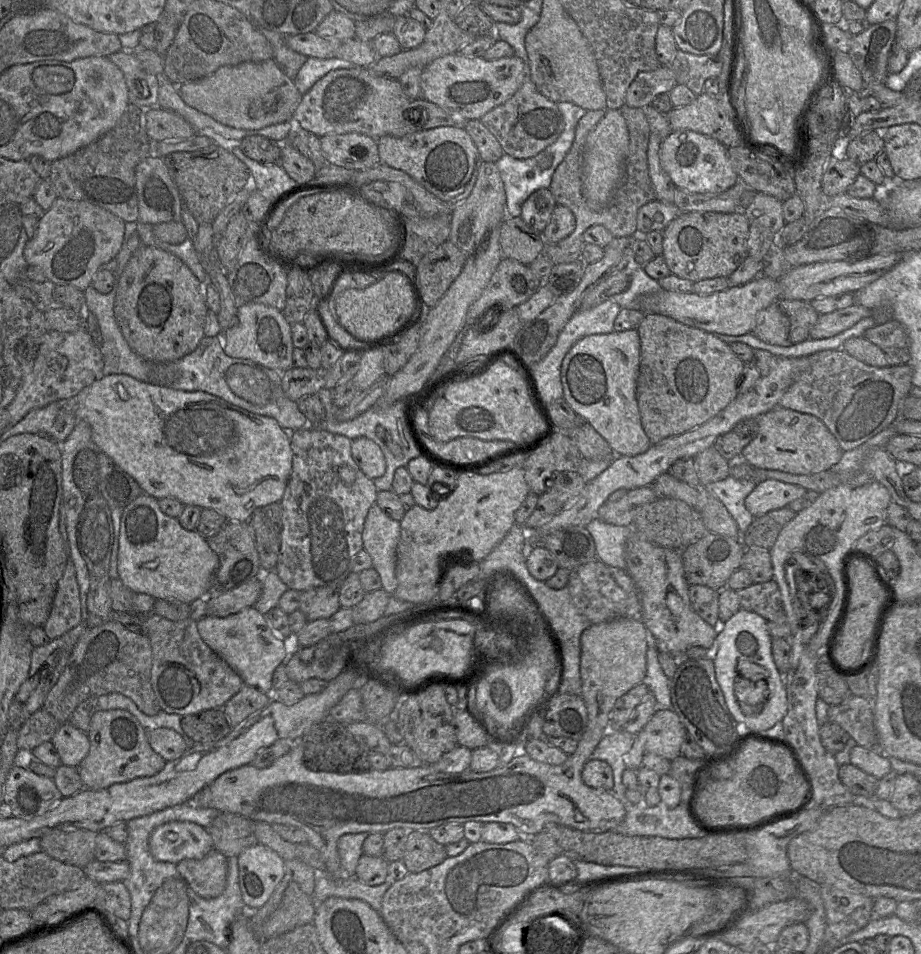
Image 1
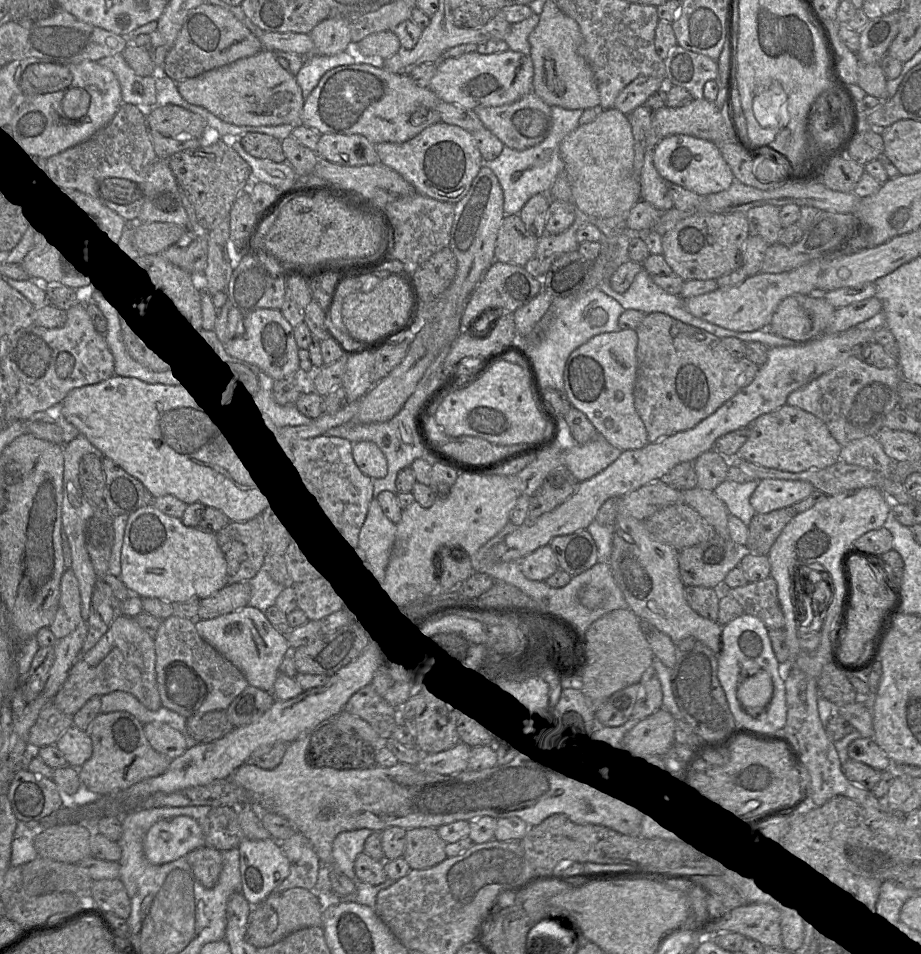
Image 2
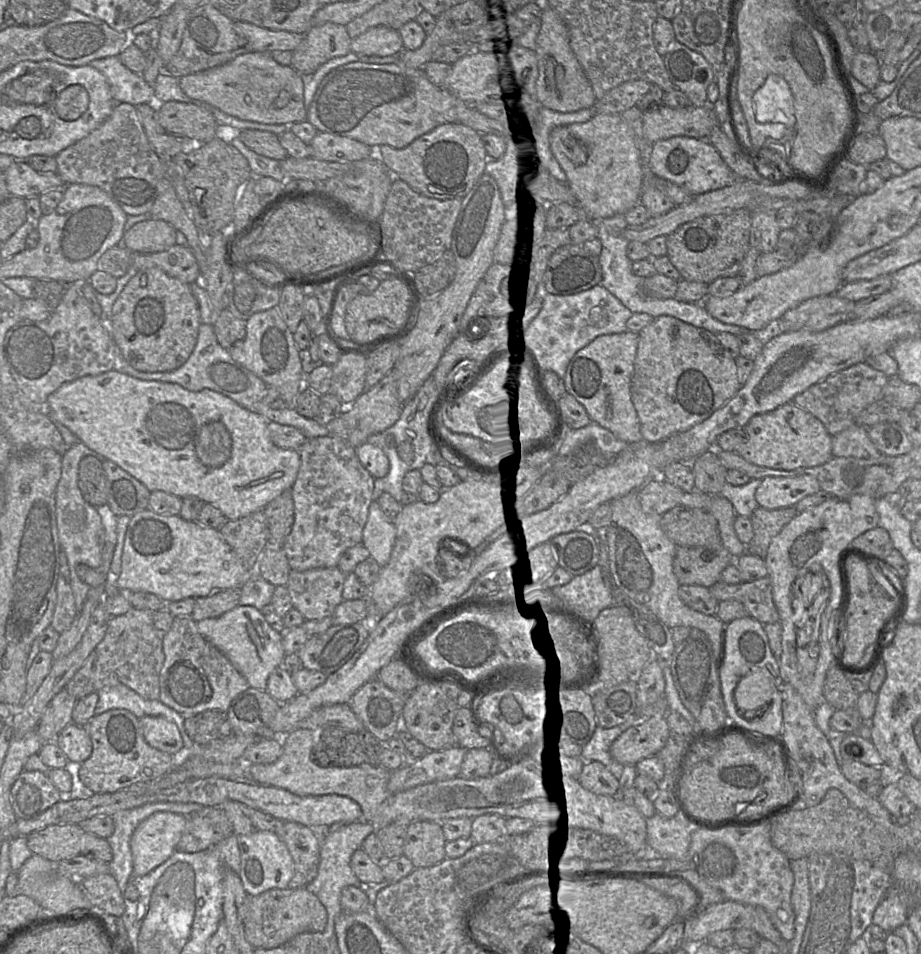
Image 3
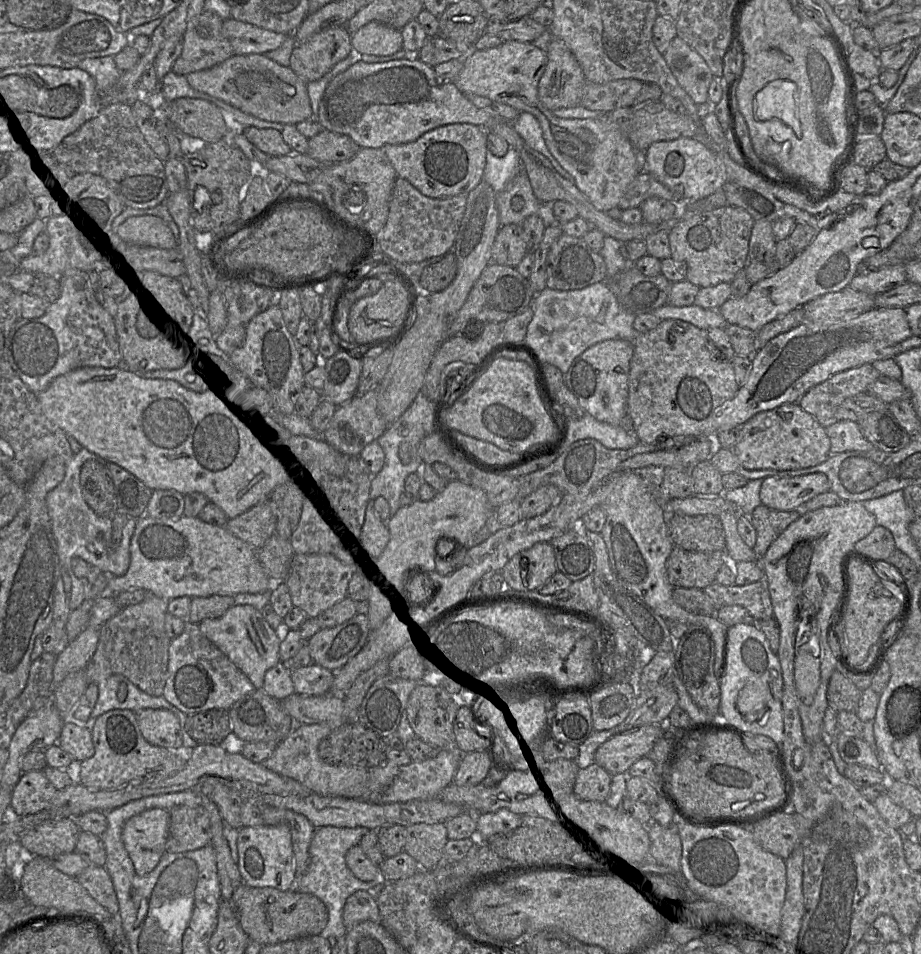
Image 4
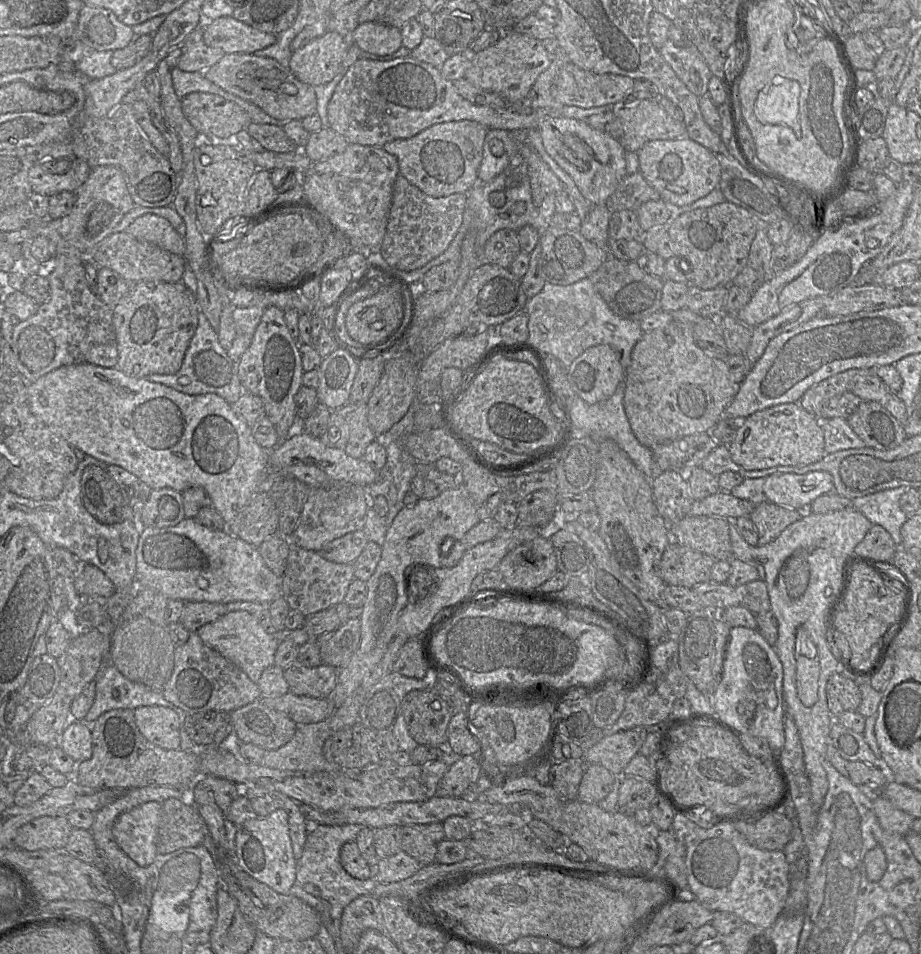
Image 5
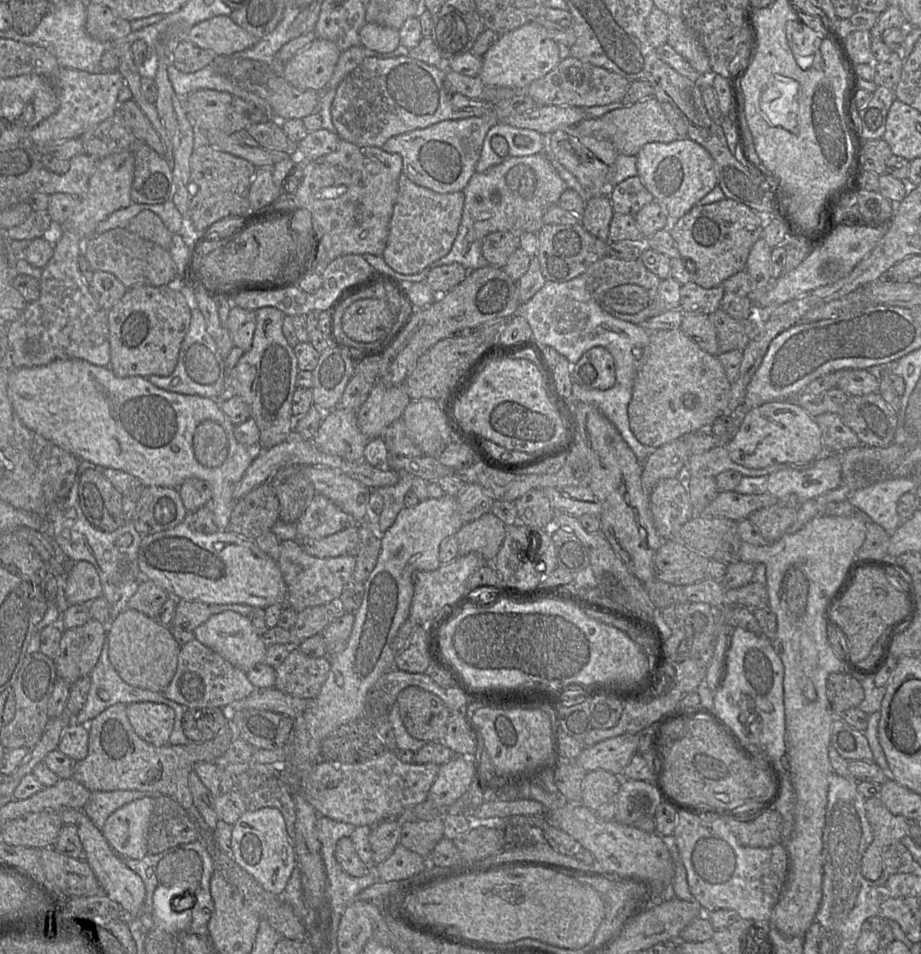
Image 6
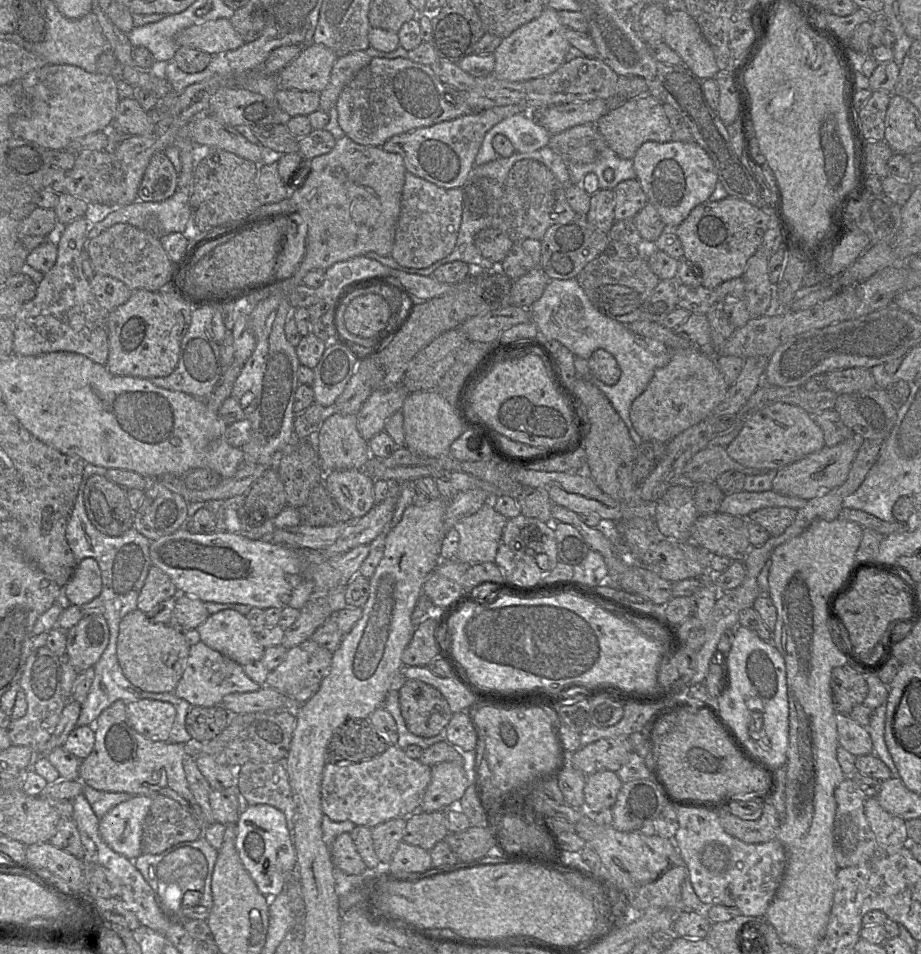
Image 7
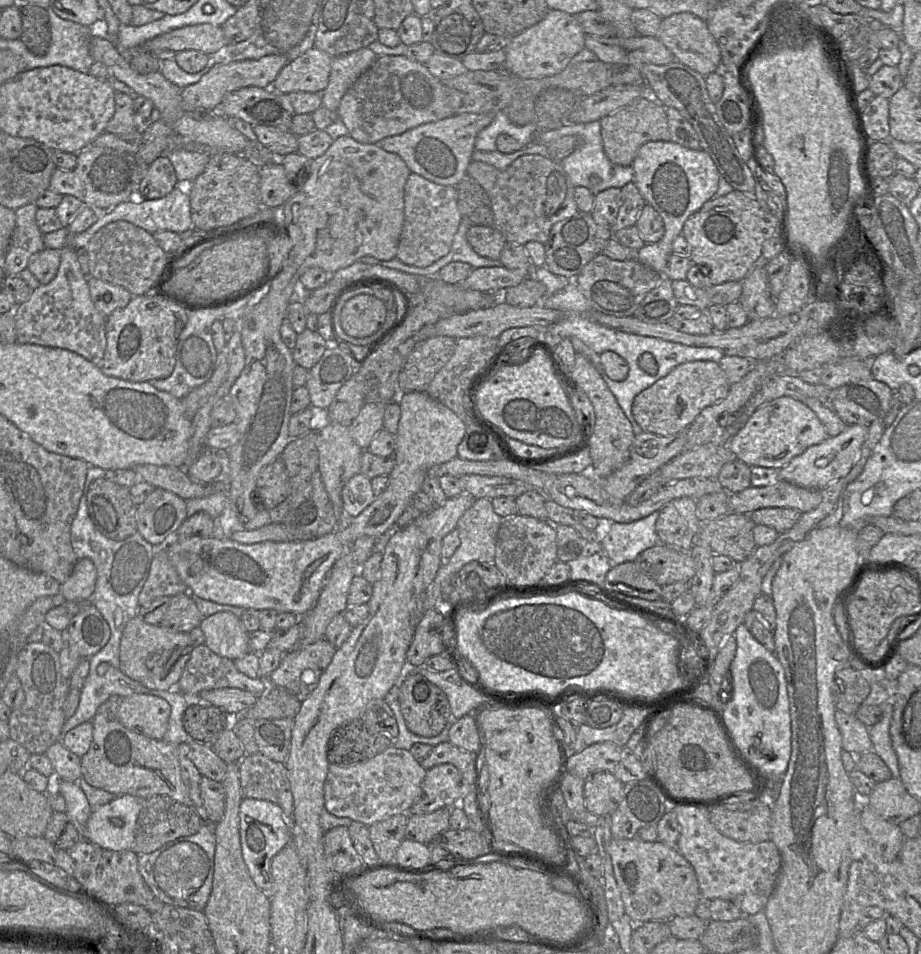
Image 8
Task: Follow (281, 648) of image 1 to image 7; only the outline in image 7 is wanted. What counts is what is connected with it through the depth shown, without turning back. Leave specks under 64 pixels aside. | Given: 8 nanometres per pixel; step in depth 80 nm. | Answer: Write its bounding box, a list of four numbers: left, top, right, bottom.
[196,610,265,666]

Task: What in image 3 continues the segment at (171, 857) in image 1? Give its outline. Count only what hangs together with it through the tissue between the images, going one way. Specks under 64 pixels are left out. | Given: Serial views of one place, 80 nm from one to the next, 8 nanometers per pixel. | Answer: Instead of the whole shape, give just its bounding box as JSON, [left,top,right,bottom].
[130,812,186,876]

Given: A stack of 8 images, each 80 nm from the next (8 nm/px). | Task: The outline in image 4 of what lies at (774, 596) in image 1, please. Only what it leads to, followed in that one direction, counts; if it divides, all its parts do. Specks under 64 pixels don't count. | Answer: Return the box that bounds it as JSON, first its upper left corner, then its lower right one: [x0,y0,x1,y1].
[703,578,773,621]

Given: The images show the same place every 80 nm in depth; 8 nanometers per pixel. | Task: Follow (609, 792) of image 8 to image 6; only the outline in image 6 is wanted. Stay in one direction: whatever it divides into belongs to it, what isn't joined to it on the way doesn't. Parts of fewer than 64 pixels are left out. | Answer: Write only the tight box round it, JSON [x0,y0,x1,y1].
[582,769,622,811]

